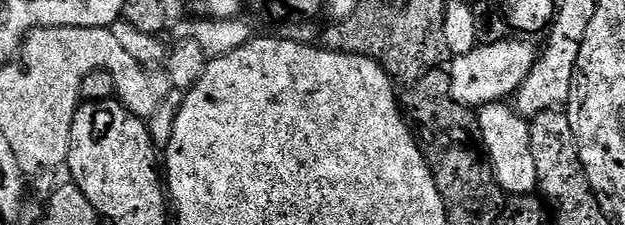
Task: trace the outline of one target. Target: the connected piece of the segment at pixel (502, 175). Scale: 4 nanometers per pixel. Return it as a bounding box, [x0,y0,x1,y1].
[477,102,537,196]

